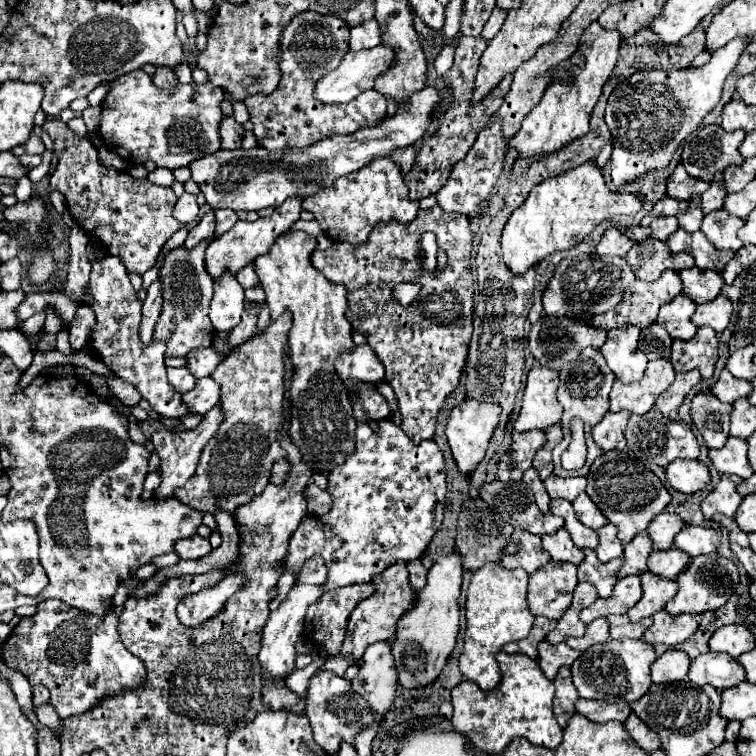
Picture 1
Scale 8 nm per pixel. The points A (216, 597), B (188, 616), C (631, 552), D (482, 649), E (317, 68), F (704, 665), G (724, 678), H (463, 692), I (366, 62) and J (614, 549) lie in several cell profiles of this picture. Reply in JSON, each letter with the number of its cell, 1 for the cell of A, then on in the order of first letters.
{"A":1,"B":1,"C":2,"D":3,"E":4,"F":5,"G":5,"H":6,"I":7,"J":8}

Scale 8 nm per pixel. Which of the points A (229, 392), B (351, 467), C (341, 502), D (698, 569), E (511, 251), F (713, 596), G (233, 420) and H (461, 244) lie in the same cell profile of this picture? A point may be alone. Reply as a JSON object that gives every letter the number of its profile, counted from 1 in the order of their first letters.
{"A":1,"B":2,"C":2,"D":3,"E":4,"F":3,"G":1,"H":5}

